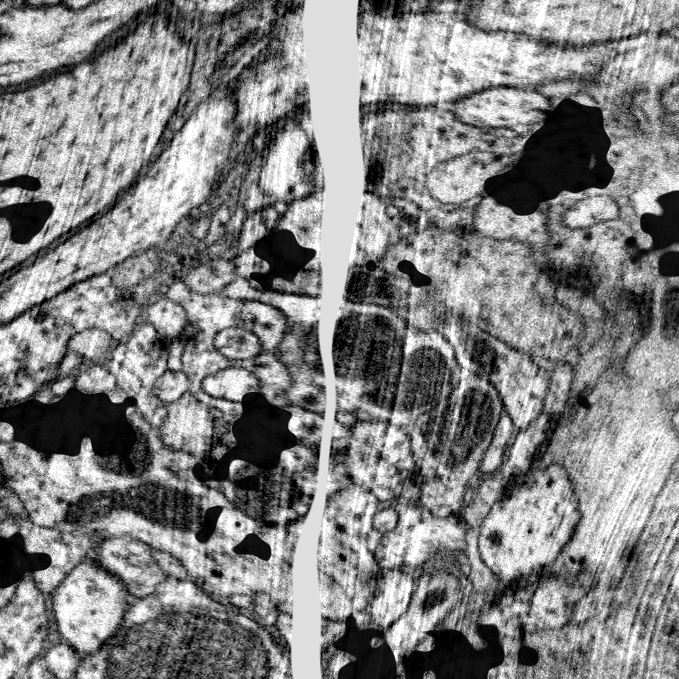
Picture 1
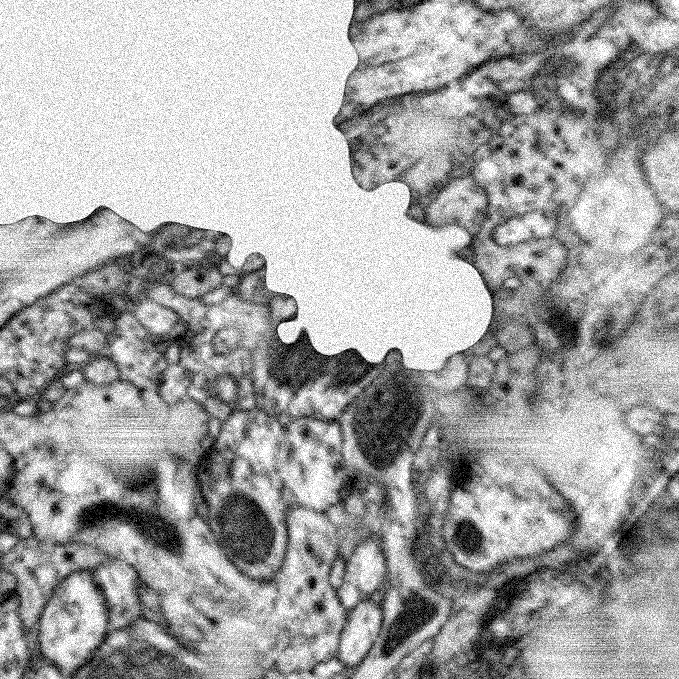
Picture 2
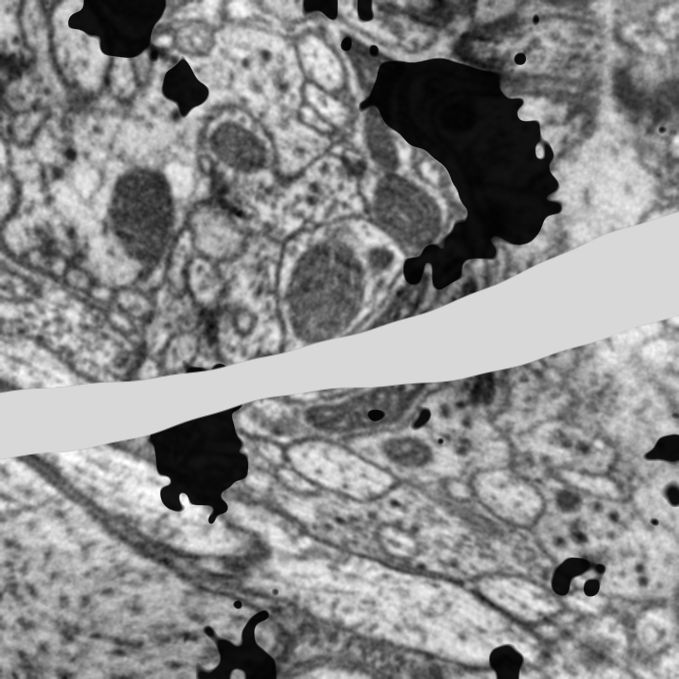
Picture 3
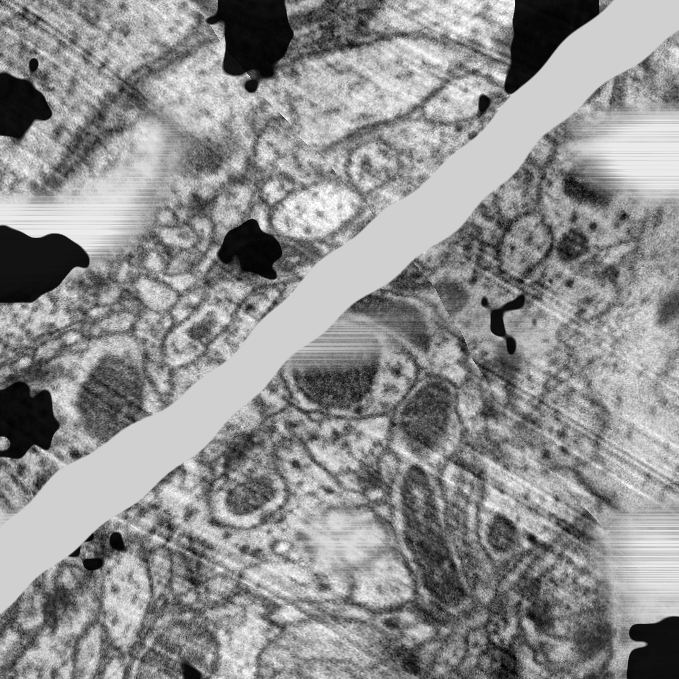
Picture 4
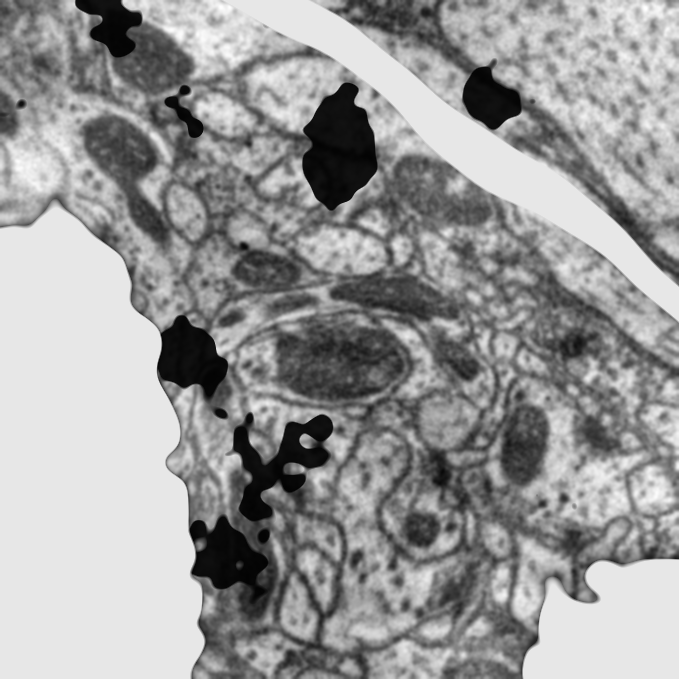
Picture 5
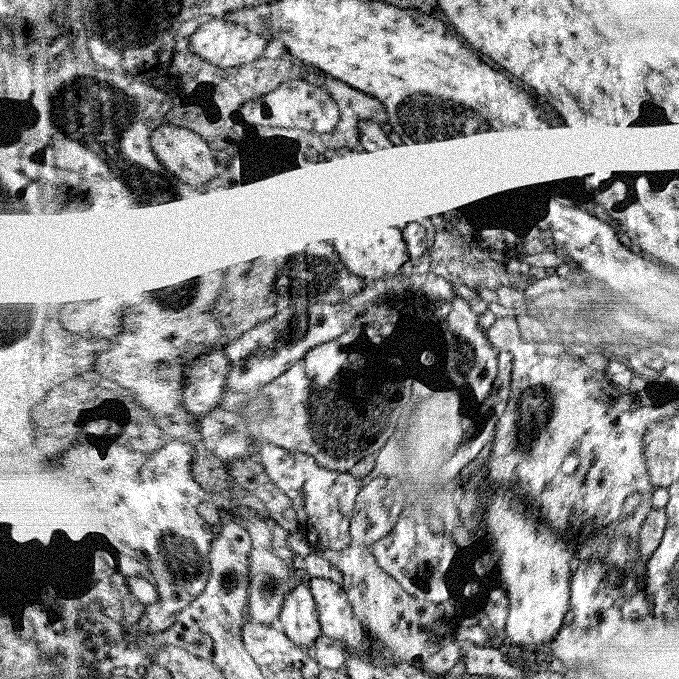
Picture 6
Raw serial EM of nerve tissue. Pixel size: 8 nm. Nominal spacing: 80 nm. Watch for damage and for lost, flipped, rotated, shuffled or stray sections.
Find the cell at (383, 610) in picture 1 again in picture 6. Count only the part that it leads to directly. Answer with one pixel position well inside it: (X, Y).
(300, 622)

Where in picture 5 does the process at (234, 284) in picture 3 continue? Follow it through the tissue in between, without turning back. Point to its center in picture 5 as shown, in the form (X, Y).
(430, 376)

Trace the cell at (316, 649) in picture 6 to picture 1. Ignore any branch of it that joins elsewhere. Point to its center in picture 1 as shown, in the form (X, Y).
(87, 466)

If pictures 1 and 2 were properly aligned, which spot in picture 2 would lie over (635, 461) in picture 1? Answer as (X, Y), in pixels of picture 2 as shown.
(591, 456)

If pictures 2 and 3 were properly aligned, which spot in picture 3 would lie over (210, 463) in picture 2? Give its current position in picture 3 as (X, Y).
(225, 199)

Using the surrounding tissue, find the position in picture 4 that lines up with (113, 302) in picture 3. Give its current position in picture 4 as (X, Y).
(79, 334)

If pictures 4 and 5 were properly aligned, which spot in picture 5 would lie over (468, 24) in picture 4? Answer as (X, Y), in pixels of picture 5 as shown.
(208, 41)

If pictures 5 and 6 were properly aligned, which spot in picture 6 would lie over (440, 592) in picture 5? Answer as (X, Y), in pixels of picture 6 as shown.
(437, 630)

